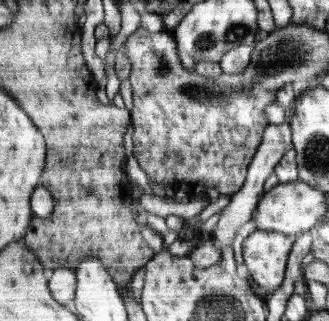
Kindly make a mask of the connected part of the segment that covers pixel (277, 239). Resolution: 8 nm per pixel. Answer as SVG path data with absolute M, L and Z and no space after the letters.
M257 229L242 242L243 260L251 280L265 289L267 297L284 283L287 256L295 239L282 232Z

